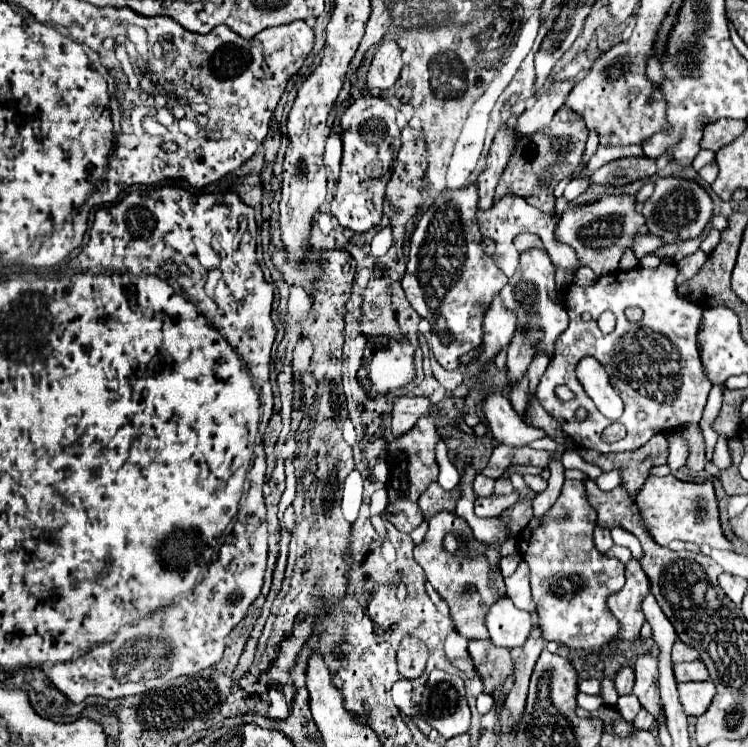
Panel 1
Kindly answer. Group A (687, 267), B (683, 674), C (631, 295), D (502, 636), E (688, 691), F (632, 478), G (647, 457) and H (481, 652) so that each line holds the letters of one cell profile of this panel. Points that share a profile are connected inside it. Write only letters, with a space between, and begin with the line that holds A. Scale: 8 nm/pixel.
A
B
C
D
E
F G
H

